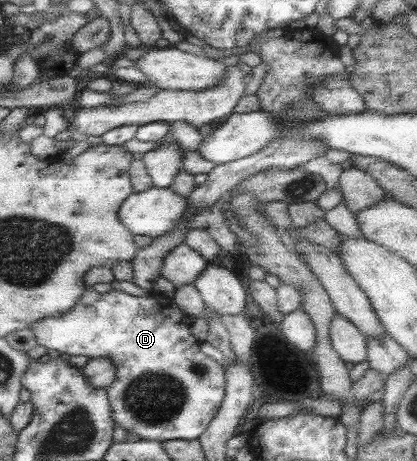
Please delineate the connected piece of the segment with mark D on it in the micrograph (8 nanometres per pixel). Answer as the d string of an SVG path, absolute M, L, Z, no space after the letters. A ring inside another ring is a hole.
M86 288L84 294L67 312L45 317L30 324L41 345L53 355L70 354L90 359L103 357L116 364L116 377L108 386L108 399L115 425L136 434L143 440L195 440L215 418L225 396L224 366L199 350L200 341L189 331L191 320L178 308L172 298L159 293L135 297L119 290L99 294Z

